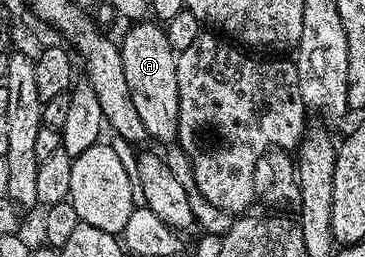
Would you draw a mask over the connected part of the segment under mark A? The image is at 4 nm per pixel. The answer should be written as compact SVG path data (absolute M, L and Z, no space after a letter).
M142 19L129 26L130 30L120 40L124 79L128 79L128 91L132 91L132 104L140 114L140 120L146 128L147 138L155 137L163 143L170 143L178 136L178 62L166 38L165 28L150 19Z

